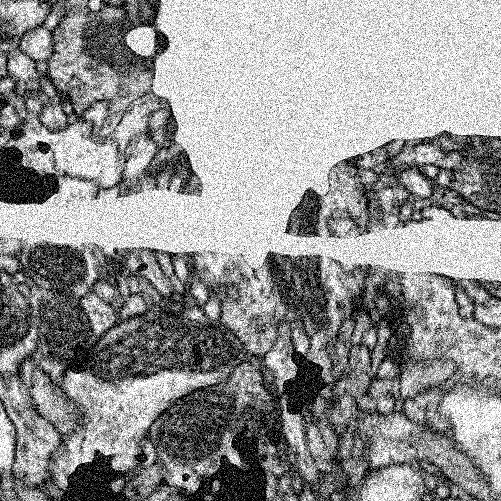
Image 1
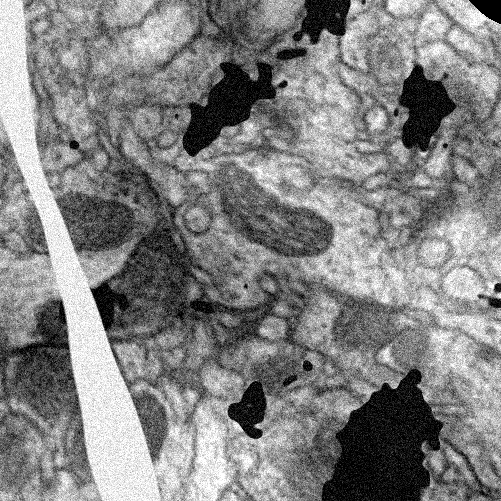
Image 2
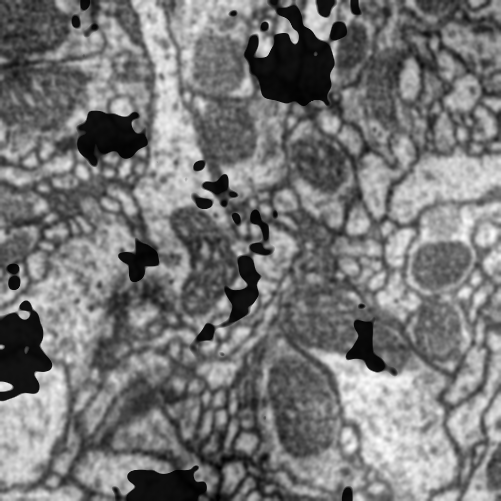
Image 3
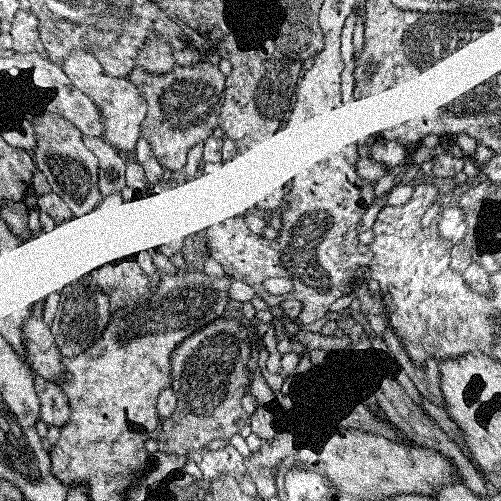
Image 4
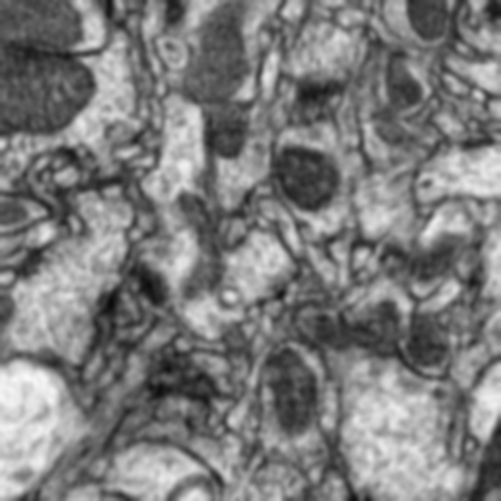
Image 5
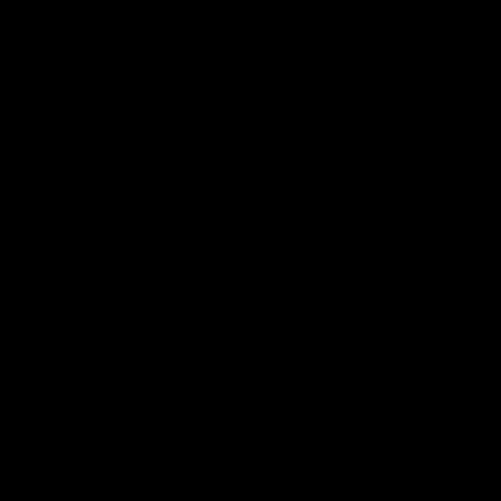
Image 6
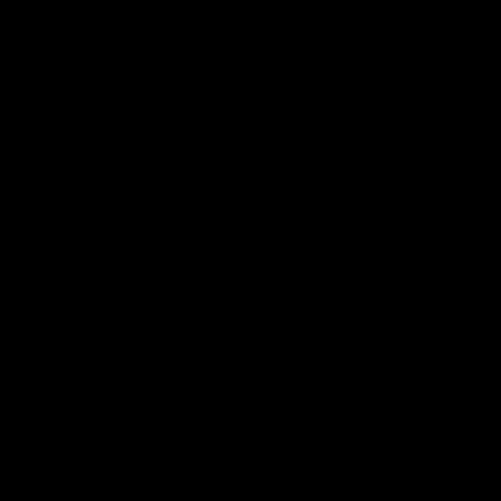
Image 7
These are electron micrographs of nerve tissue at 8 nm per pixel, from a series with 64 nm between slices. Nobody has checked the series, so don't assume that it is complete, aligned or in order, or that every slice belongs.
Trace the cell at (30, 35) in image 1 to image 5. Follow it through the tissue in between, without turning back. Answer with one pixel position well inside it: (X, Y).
(453, 83)

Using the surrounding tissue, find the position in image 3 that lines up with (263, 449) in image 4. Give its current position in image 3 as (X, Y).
(238, 490)

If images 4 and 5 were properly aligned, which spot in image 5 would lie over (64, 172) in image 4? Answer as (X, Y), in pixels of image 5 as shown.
(447, 253)

